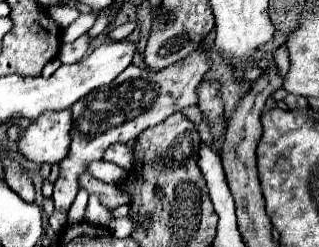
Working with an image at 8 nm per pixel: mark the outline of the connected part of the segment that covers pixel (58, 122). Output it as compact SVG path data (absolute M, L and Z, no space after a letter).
M46 111L18 137L18 153L38 165L60 165L70 153L72 111Z

